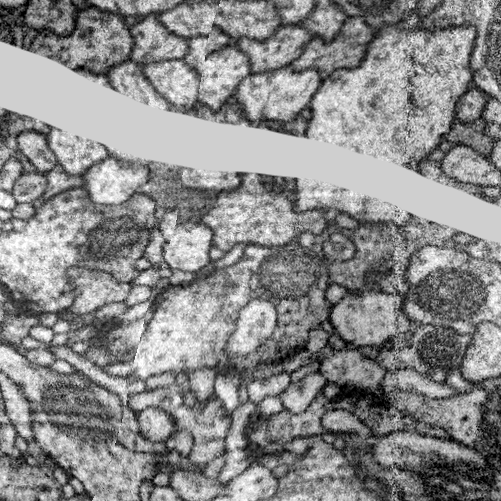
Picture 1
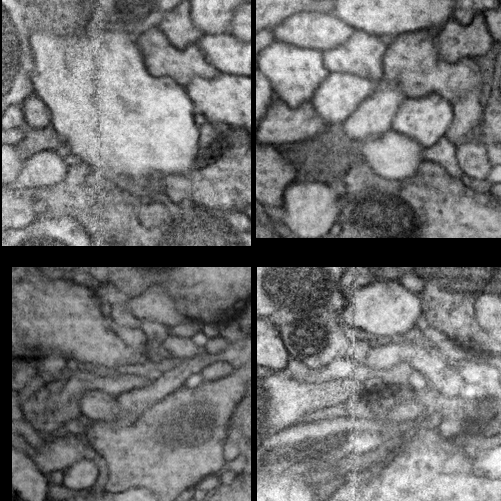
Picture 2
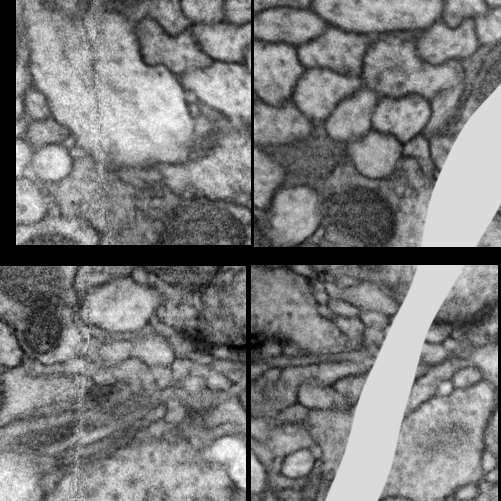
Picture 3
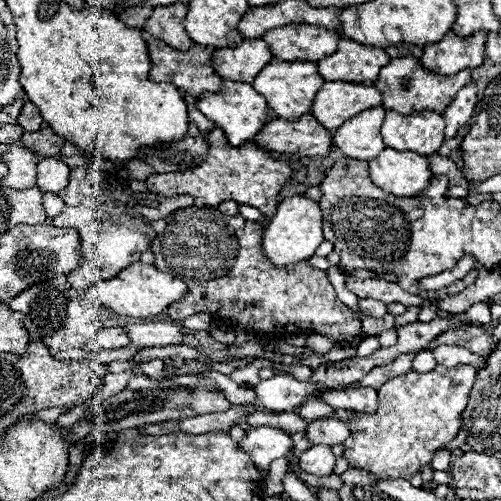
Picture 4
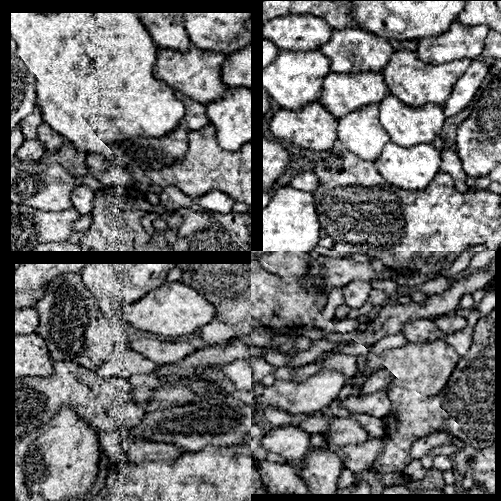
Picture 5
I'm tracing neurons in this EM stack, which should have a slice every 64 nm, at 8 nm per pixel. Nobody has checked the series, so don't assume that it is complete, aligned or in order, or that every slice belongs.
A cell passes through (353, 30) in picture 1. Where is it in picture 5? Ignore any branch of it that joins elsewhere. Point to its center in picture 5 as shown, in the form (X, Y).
(198, 73)

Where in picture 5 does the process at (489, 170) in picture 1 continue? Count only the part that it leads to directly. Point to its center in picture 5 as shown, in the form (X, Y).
(81, 197)

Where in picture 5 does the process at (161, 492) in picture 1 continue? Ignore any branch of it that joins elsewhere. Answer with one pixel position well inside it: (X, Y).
(321, 469)

